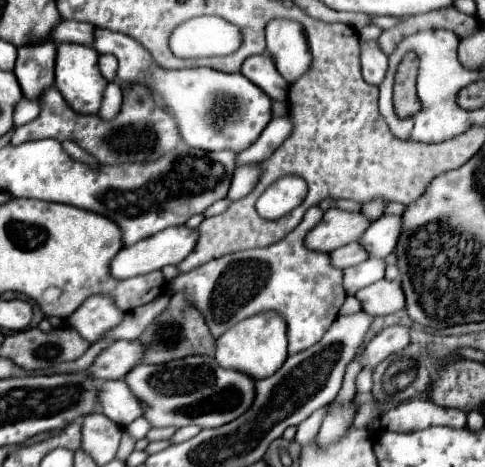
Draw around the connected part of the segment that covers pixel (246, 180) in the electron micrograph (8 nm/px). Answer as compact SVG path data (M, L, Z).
M256 163L238 167L234 171L234 177L232 177L228 199L230 201L238 201L240 197L246 197L254 189L256 183L258 183L258 165Z

